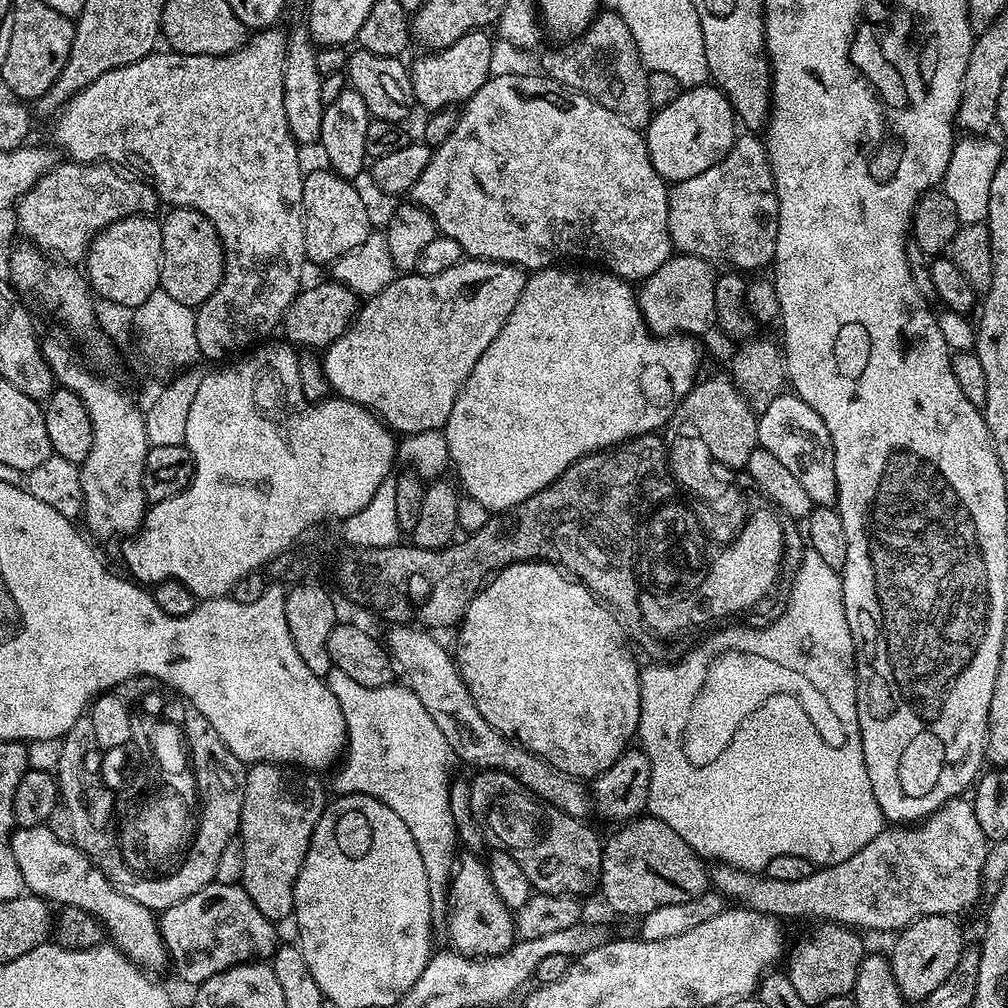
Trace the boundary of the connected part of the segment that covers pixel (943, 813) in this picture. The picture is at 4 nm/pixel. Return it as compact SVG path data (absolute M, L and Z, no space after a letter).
M957 798L947 800L944 805L936 812L932 812L928 819L919 821L911 826L886 826L877 834L873 840L866 842L866 846L862 846L862 850L858 850L858 854L854 854L850 858L846 858L846 862L838 862L837 864L825 864L817 867L806 878L802 878L799 882L778 882L774 878L763 874L753 874L751 872L743 872L741 868L731 868L728 864L720 864L713 867L710 872L710 880L714 885L715 891L723 894L725 897L731 898L733 901L739 902L741 905L753 908L756 912L765 912L768 916L777 918L785 918L784 916L816 916L820 922L835 922L837 924L846 924L857 930L865 930L869 928L872 932L892 932L899 933L908 927L909 924L920 920L923 916L950 916L959 917L959 912L964 912L979 896L982 896L984 886L984 863L986 862L986 854L990 847L990 842L982 834L982 826L978 826L978 818L972 809L971 799Z

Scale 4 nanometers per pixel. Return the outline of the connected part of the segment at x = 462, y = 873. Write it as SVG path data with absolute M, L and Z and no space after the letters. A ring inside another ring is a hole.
M464 854L457 859L452 873L452 879L448 881L448 911L446 913L446 929L452 939L451 947L464 956L501 956L502 953L511 950L516 943L516 921L513 909L507 908L498 898L494 890L494 882L488 876L488 865L479 855Z

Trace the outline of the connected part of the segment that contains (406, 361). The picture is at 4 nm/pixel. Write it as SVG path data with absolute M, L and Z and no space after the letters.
M475 258L459 260L450 270L433 276L397 275L377 296L367 297L356 319L323 349L322 367L331 391L339 399L369 408L393 433L443 429L461 386L470 370L474 370L474 362L482 358L482 350L486 350L486 346L498 338L498 330L506 326L506 318L510 318L510 310L514 310L527 281L525 269L517 264Z

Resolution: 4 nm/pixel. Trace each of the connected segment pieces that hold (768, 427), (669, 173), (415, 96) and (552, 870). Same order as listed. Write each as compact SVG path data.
M782 394L778 398L774 398L774 402L770 402L770 406L766 406L766 410L759 413L756 421L756 439L759 447L765 448L770 454L774 454L774 458L778 458L778 462L782 462L782 466L786 466L786 470L790 470L790 474L794 474L794 478L798 478L802 490L806 490L806 494L810 494L813 505L835 505L834 446L830 442L830 434L822 422L822 418L818 418L818 414L813 408L806 406L806 402L801 396Z
M711 83L697 88L684 88L670 106L659 109L646 129L650 162L669 185L695 178L702 170L710 170L736 143L738 121L724 93Z
M484 30L468 32L458 42L445 48L429 51L428 56L420 56L411 61L412 99L417 105L435 110L463 105L487 82L493 75L492 68L492 40Z
M486 768L475 773L476 777L471 777L468 789L470 790L470 806L474 806L474 814L480 819L484 826L485 833L497 840L499 847L505 852L509 852L522 866L526 874L529 885L537 893L546 896L575 896L583 897L583 892L588 892L597 887L600 883L600 867L602 866L601 837L596 837L596 832L592 828L584 825L583 819L566 814L558 810L553 804L547 804L545 800L540 800L533 792L523 788L521 784L510 774L499 772L493 768Z

